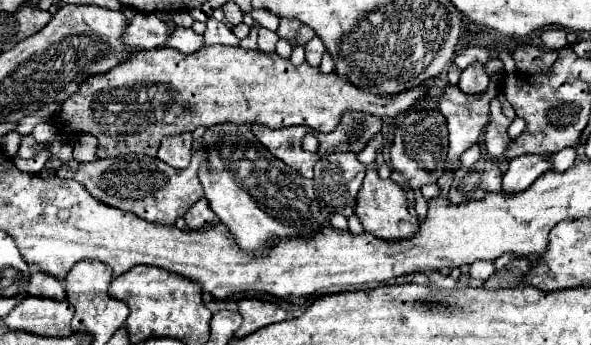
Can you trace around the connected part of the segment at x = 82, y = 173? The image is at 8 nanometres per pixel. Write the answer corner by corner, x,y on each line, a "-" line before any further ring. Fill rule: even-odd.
197,150
191,158
189,168
175,170
169,164
161,162
159,158
151,158
143,154
127,154
117,158
97,158
93,162
77,164
77,166
63,166
57,170
57,176
67,180
77,180
79,184
85,186
85,190
93,198
97,198
107,206
133,212
135,216
147,222
171,226
175,224
177,216
185,216
189,206
195,204
199,198
203,198
203,186
199,184
197,170
205,160
207,160
207,152

